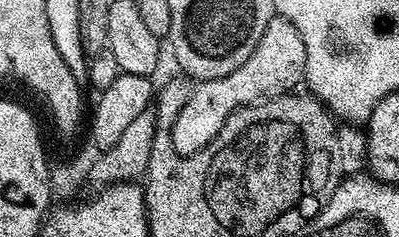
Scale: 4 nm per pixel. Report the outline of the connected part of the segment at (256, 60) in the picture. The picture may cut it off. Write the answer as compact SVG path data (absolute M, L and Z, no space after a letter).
M275 17L267 25L263 37L259 37L259 45L251 53L251 57L247 57L247 61L243 61L243 65L239 65L235 73L227 73L227 77L218 79L206 79L194 86L197 88L194 89L193 96L180 104L181 112L171 122L173 148L180 155L195 153L217 136L227 117L231 117L231 113L237 108L290 94L296 88L293 86L297 82L300 84L305 78L306 61L307 49L303 47L299 29L295 29L291 21Z

